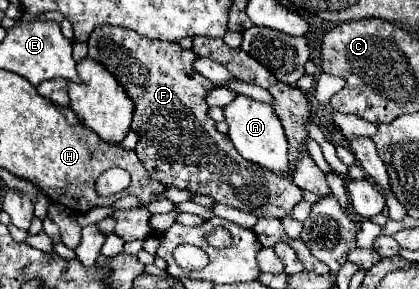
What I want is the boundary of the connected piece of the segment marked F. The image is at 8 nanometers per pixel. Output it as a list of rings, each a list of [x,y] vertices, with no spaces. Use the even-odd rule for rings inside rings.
[[[112,26],[96,28],[88,38],[88,46],[88,56],[102,62],[136,104],[130,128],[140,136],[136,154],[148,176],[166,186],[212,196],[218,204],[256,214],[258,218],[288,216],[292,208],[304,200],[300,188],[290,180],[244,160],[236,152],[232,140],[214,128],[214,120],[208,116],[208,104],[204,100],[214,84],[192,68],[192,60],[196,58],[192,50],[184,50],[174,42],[144,38],[128,28]]]

